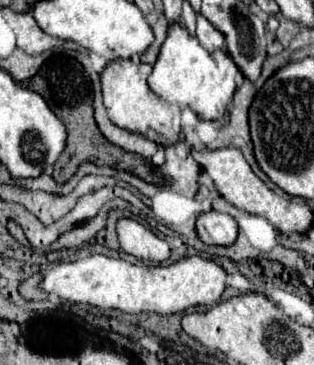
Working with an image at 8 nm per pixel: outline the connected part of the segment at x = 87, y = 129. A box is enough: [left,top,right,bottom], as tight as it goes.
[27,55,163,187]

